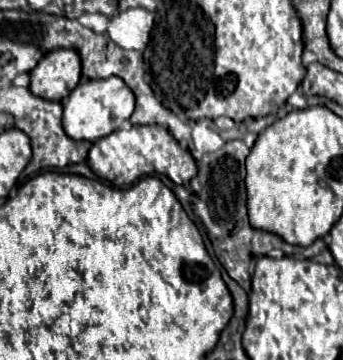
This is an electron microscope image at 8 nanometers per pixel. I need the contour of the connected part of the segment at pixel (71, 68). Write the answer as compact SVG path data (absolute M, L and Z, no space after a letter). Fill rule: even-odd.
M55 49L49 51L31 75L31 93L49 99L61 101L77 87L81 77L81 59L75 49Z

